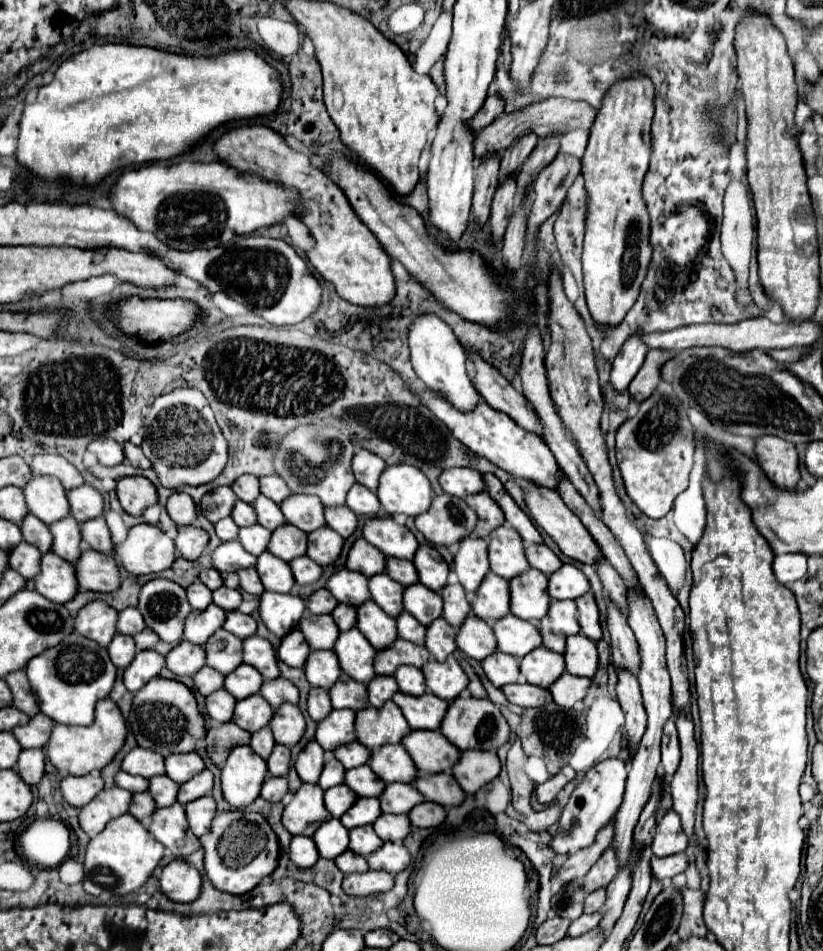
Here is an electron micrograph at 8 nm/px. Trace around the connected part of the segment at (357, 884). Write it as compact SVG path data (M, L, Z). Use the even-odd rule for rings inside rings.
M367 870L367 872L355 872L355 874L345 874L343 878L343 890L345 894L351 896L369 896L369 894L379 894L387 892L393 888L393 876Z

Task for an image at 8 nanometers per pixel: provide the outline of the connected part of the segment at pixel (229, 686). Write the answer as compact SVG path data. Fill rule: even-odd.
M243 664L225 676L223 688L239 700L239 698L247 698L251 694L257 694L261 684L263 684L263 676L259 676L253 666Z

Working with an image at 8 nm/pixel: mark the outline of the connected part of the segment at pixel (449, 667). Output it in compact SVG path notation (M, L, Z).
M449 656L445 662L431 660L421 670L425 674L427 688L435 696L439 696L447 702L451 702L451 698L459 696L461 690L467 686L467 674L463 672L463 668L459 666L459 662L453 656Z

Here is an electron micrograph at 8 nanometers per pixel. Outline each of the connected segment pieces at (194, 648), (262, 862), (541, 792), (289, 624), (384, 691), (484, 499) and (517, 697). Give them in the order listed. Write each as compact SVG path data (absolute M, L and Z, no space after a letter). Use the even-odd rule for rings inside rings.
M183 640L169 654L165 654L165 666L177 676L193 676L195 670L205 666L203 648Z
M231 810L219 812L213 822L211 830L199 838L203 852L205 852L205 874L211 884L229 894L245 894L259 884L263 876L269 876L271 870L277 866L279 858L279 842L267 820L257 812L247 810Z
M559 772L559 774L555 774L553 778L549 778L547 782L539 784L539 786L535 788L535 796L537 796L537 800L539 800L541 804L549 804L549 802L555 800L555 794L557 794L565 784L567 784L567 778Z
M263 592L259 600L259 616L263 624L279 638L297 628L305 612L305 602L299 596Z
M375 676L367 684L367 690L369 690L369 704L379 708L379 706L383 706L385 700L391 698L391 694L397 692L395 678L393 676Z
M479 492L479 494L471 494L465 498L467 506L471 510L477 512L477 526L473 530L473 536L481 536L485 538L491 530L495 530L497 526L501 526L505 522L503 512L499 510L499 506L491 500L491 496L487 492Z
M515 682L515 684L507 684L501 688L501 692L507 696L507 700L511 704L517 704L517 706L525 706L525 708L531 708L531 706L543 706L545 702L551 700L549 692L547 690L539 690L539 686L531 686L531 684L525 684L525 682Z

